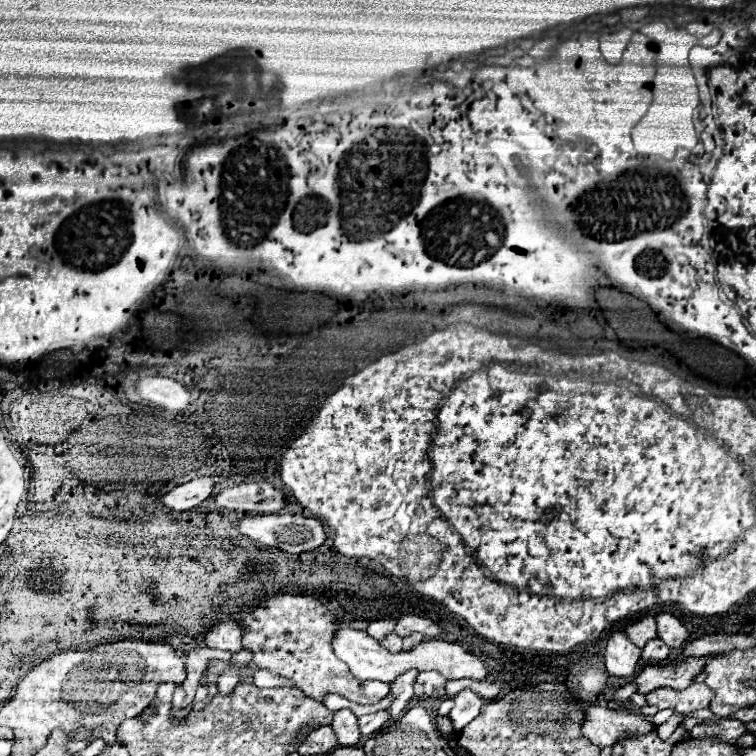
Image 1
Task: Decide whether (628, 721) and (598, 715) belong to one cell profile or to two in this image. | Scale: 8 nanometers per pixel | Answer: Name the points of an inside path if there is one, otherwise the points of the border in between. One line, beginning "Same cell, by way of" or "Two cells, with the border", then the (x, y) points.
Same cell, by way of (613, 716)

